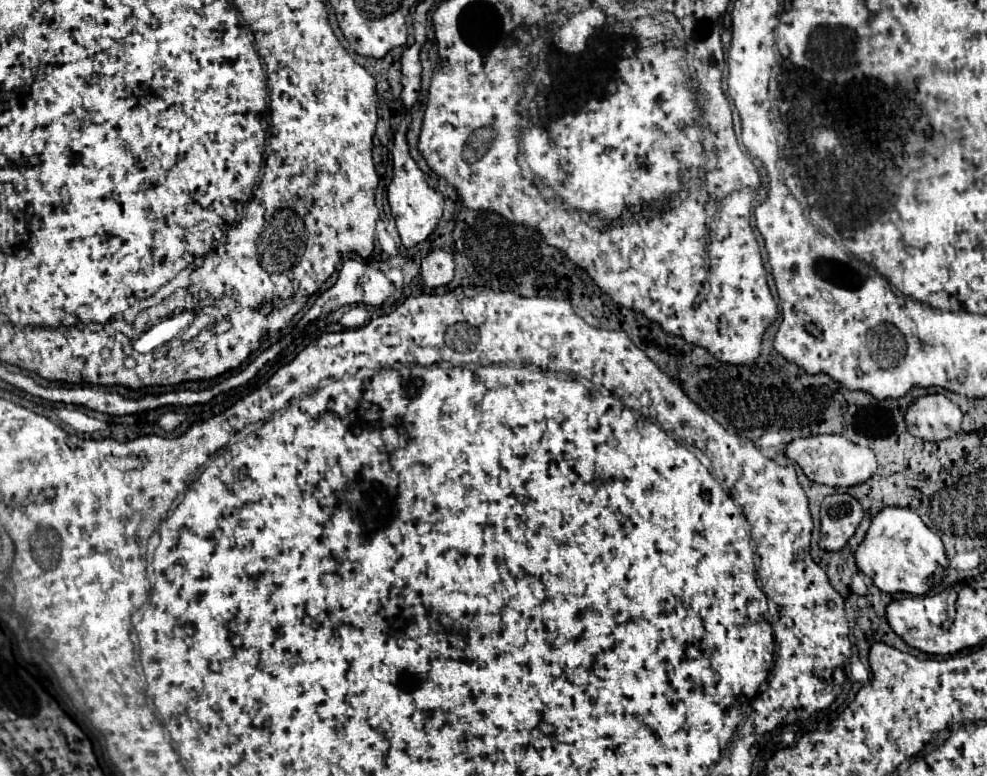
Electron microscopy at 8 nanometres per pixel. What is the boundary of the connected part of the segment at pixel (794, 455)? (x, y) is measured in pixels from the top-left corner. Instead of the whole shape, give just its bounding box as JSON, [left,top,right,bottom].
[785,434,877,488]

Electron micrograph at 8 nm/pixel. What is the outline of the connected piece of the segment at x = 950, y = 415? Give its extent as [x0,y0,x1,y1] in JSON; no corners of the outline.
[905,394,963,442]

